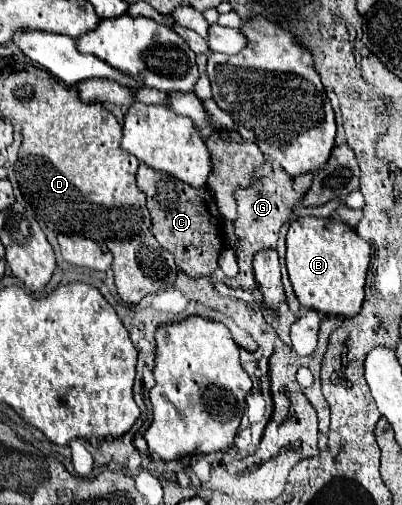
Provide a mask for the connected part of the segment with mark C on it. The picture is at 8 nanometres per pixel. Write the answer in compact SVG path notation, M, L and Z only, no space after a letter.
M139 164L137 186L147 196L147 208L153 222L153 234L157 242L175 256L175 264L185 274L209 276L217 268L221 250L225 248L223 218L207 188L193 188L169 174L161 174L145 164Z

